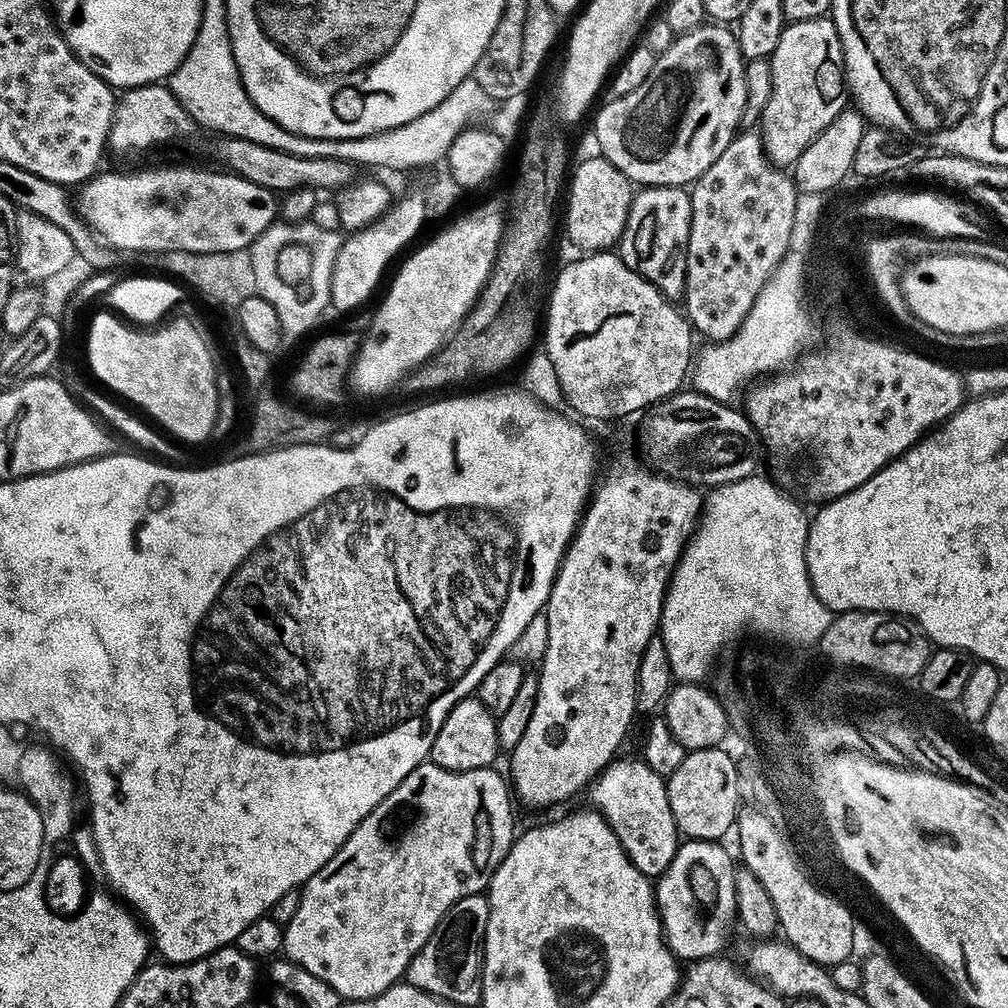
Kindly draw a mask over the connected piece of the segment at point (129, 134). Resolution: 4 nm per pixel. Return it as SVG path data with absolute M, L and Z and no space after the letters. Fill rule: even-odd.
M151 84L145 88L127 89L116 101L116 113L112 123L112 133L108 147L120 156L136 156L151 148L164 148L179 140L192 140L201 135L202 129L195 124L192 116L181 106L171 87L164 84Z

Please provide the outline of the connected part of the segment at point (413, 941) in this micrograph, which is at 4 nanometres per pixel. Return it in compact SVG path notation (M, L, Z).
M431 762L423 764L406 782L390 794L390 798L383 800L380 805L373 810L370 815L361 822L354 830L354 834L338 850L338 854L322 869L316 877L302 889L298 914L294 922L286 926L284 934L284 952L287 959L294 960L302 970L310 970L314 978L322 978L326 986L334 986L338 994L345 1001L355 1002L357 1000L373 1000L375 996L380 996L386 990L393 988L395 984L401 983L405 979L409 966L412 965L414 957L426 946L428 939L434 934L434 930L446 918L446 914L461 898L470 898L487 893L492 887L494 874L502 866L502 862L508 856L513 844L518 839L516 832L516 816L512 813L513 797L510 795L510 784L496 773L495 767L474 770L473 772L447 772Z

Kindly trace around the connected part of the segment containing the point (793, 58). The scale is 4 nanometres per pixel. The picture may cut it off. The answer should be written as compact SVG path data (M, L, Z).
M830 18L811 20L801 24L789 23L782 34L782 42L778 42L778 50L770 58L772 66L773 93L770 94L769 105L766 106L763 120L758 128L764 137L764 149L771 164L781 170L795 169L798 158L810 150L810 146L846 110L846 81L844 79L844 55L842 40L838 38L838 30Z

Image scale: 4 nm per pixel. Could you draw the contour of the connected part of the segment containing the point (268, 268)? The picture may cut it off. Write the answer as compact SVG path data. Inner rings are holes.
M305 222L273 225L252 245L249 253L256 277L256 293L274 306L280 331L285 339L298 340L304 337L325 310L331 307L334 266L337 264L343 241L343 235L339 231L324 230L313 222Z

